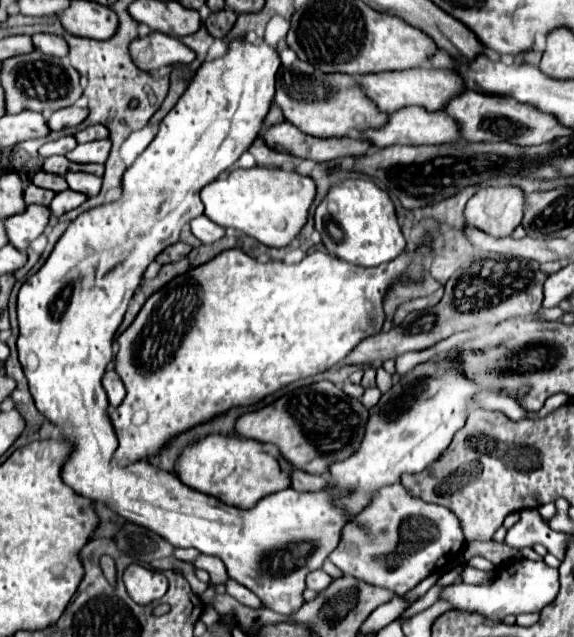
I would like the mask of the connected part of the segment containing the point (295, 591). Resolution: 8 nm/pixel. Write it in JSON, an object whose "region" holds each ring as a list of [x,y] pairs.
{"region":[[[234,38],[234,40],[230,40],[228,50],[226,50],[224,56],[220,56],[220,58],[216,58],[216,60],[210,60],[210,62],[206,60],[206,62],[198,68],[196,76],[192,78],[190,86],[186,88],[186,92],[182,94],[182,98],[178,100],[178,104],[176,104],[176,106],[168,112],[168,116],[160,122],[160,130],[158,130],[156,138],[154,138],[154,140],[150,142],[150,146],[148,146],[148,148],[136,158],[136,162],[124,172],[124,178],[122,178],[122,196],[120,196],[118,200],[110,202],[110,204],[102,204],[102,206],[98,206],[98,208],[86,210],[86,212],[82,212],[74,222],[70,222],[70,226],[66,228],[66,232],[64,232],[64,234],[60,236],[60,240],[56,242],[56,246],[54,246],[52,254],[48,256],[48,260],[44,262],[44,266],[42,266],[36,274],[32,274],[32,276],[22,284],[22,288],[20,288],[20,292],[18,292],[18,326],[20,326],[20,334],[18,334],[18,342],[16,342],[16,344],[18,344],[20,364],[22,364],[24,374],[26,374],[26,378],[28,378],[28,386],[30,386],[32,398],[34,398],[34,402],[36,402],[36,408],[38,408],[38,410],[40,410],[40,412],[42,412],[42,414],[44,414],[44,416],[46,416],[46,418],[48,418],[48,420],[60,430],[60,438],[72,446],[70,456],[68,456],[68,460],[66,460],[64,466],[62,466],[62,480],[64,480],[64,482],[66,482],[76,494],[80,494],[80,496],[84,496],[84,498],[88,498],[88,500],[92,500],[92,502],[102,502],[106,508],[110,508],[110,510],[116,512],[118,516],[122,516],[122,518],[126,518],[126,520],[130,520],[130,522],[134,522],[134,524],[138,524],[138,526],[144,526],[144,528],[156,532],[158,536],[162,536],[164,540],[168,540],[168,542],[170,542],[172,546],[176,546],[176,548],[196,548],[196,550],[200,550],[202,554],[218,556],[218,558],[226,564],[226,570],[228,570],[228,576],[230,576],[230,578],[234,578],[234,580],[242,582],[242,586],[250,588],[250,590],[252,590],[252,592],[254,592],[254,594],[256,594],[256,596],[258,596],[268,608],[272,608],[274,612],[290,614],[290,612],[298,610],[298,608],[304,604],[302,592],[304,592],[304,588],[306,588],[306,584],[304,584],[306,574],[312,572],[312,570],[318,570],[318,568],[324,564],[324,560],[330,556],[330,552],[338,546],[338,542],[340,542],[340,538],[342,538],[342,528],[346,526],[346,522],[348,522],[350,518],[354,518],[356,514],[360,514],[360,512],[372,502],[372,496],[374,496],[380,488],[400,482],[402,474],[406,474],[406,472],[408,472],[408,474],[418,474],[418,472],[426,470],[432,462],[436,462],[436,460],[444,454],[444,450],[450,446],[450,440],[454,438],[454,434],[466,424],[466,418],[468,418],[470,410],[476,408],[476,402],[472,400],[472,396],[478,394],[478,392],[482,392],[482,390],[488,390],[488,388],[484,388],[484,386],[480,386],[478,382],[474,382],[472,378],[468,378],[468,374],[464,372],[464,366],[462,366],[460,356],[456,354],[456,356],[452,358],[452,354],[454,354],[452,350],[446,352],[446,356],[438,356],[438,358],[432,358],[432,360],[428,360],[428,362],[418,364],[414,370],[410,370],[408,374],[400,376],[400,380],[394,382],[394,386],[390,388],[390,392],[382,394],[380,402],[378,402],[376,406],[370,408],[370,412],[368,412],[368,424],[366,424],[366,434],[364,434],[364,440],[362,440],[362,444],[358,446],[358,450],[356,450],[350,458],[346,458],[346,460],[342,460],[342,462],[334,462],[334,464],[328,466],[328,482],[330,482],[330,488],[320,490],[320,492],[296,492],[296,490],[286,488],[286,490],[280,490],[280,492],[274,492],[274,494],[262,498],[254,508],[248,508],[248,510],[244,510],[244,508],[236,508],[236,506],[228,506],[228,504],[224,504],[222,500],[218,500],[218,498],[214,498],[214,496],[208,496],[208,494],[202,494],[202,492],[198,492],[198,490],[192,490],[192,488],[188,488],[186,484],[182,484],[180,478],[178,478],[176,474],[166,472],[166,470],[162,470],[162,468],[156,468],[156,466],[152,466],[148,460],[138,460],[138,462],[134,462],[134,464],[130,464],[130,466],[124,466],[124,468],[112,464],[112,454],[114,454],[114,448],[118,446],[118,440],[116,440],[116,434],[114,434],[114,428],[112,428],[110,416],[108,416],[108,400],[106,400],[106,392],[104,392],[104,388],[102,388],[102,384],[100,384],[102,374],[104,374],[104,370],[106,370],[106,364],[112,360],[112,338],[114,338],[118,326],[120,326],[122,320],[124,320],[124,312],[126,312],[126,308],[128,308],[128,302],[130,302],[134,290],[138,288],[140,280],[142,280],[142,272],[148,268],[148,264],[156,258],[158,252],[162,252],[166,246],[178,242],[178,236],[180,236],[180,230],[182,230],[184,224],[188,224],[192,218],[196,218],[198,214],[204,212],[202,202],[200,202],[200,196],[198,196],[200,190],[202,190],[206,184],[210,184],[212,180],[216,180],[220,172],[228,170],[228,168],[240,158],[240,154],[242,154],[244,150],[248,150],[248,146],[250,146],[250,144],[254,142],[254,138],[258,136],[258,132],[260,132],[260,128],[262,128],[262,122],[264,122],[264,116],[266,116],[268,108],[270,108],[270,102],[272,102],[272,98],[274,98],[274,86],[276,86],[276,72],[278,72],[278,68],[280,68],[280,54],[278,54],[278,50],[276,50],[274,46],[270,46],[268,42],[264,42],[264,40],[258,42],[258,44],[254,44],[254,42],[250,42],[248,38]]]}

